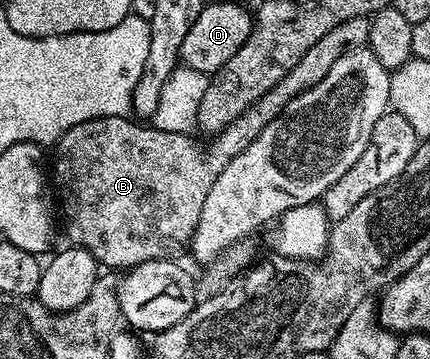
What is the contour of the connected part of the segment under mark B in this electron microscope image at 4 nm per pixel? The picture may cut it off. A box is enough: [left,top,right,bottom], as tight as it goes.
[52,16,371,270]

